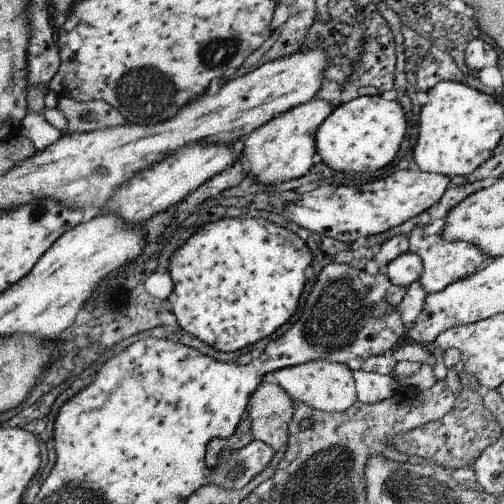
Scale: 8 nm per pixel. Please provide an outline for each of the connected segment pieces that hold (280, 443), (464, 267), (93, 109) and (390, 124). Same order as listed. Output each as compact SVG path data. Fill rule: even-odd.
M261 382L251 394L245 416L251 426L251 438L271 446L279 456L287 444L287 424L293 404L287 392L277 384Z
M425 226L415 228L413 232L407 234L407 238L409 238L409 254L417 254L423 260L423 274L417 282L421 284L421 290L425 290L425 294L441 292L449 284L471 276L477 268L487 264L485 256L481 256L477 246L467 244L467 242L445 242L445 240L441 240L441 230L433 236L425 236L423 230L425 230Z
M57 98L55 108L65 116L71 134L85 134L127 122L119 110L101 100L75 102L71 98Z
M359 96L347 104L339 104L319 126L315 134L315 156L327 168L345 174L375 172L387 166L399 150L405 132L403 112L397 102L387 102L377 96Z

